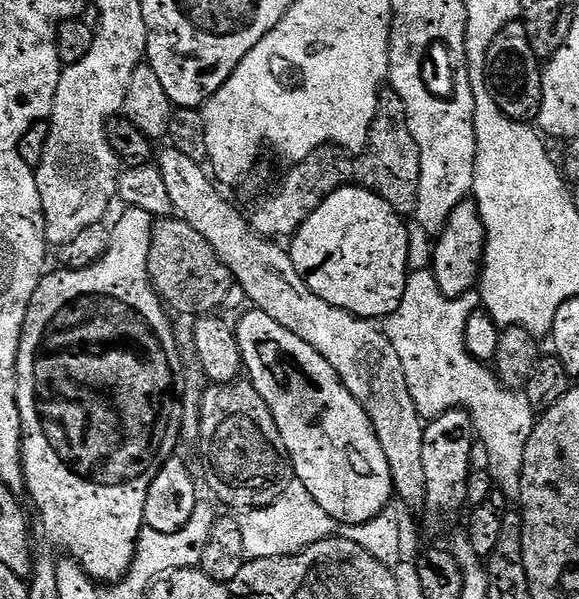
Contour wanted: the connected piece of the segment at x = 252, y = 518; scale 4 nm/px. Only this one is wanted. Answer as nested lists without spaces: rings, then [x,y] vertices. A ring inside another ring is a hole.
[[[299,481],[285,486],[279,498],[268,507],[254,507],[239,516],[244,554],[249,560],[280,559],[284,555],[299,555],[310,545],[337,534],[338,524]],[[285,531],[288,535],[286,539]]]

